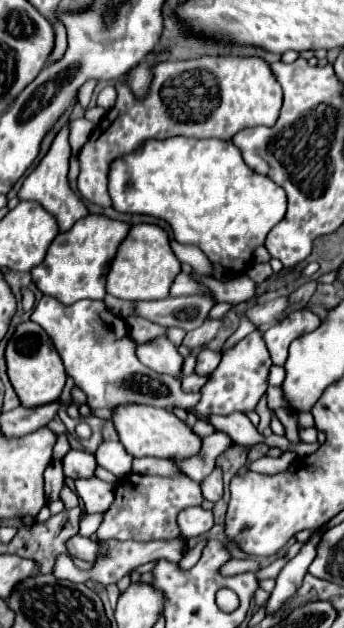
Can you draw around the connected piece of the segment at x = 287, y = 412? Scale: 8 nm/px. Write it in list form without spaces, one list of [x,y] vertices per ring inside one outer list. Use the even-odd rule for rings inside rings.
[[[280,408],[275,411],[275,414],[285,427],[286,438],[293,443],[300,443],[297,432],[298,414],[288,408]]]

